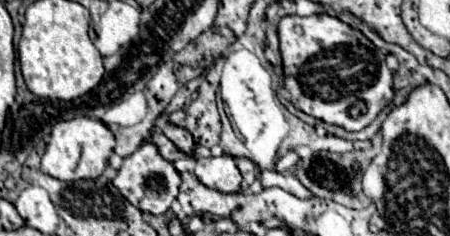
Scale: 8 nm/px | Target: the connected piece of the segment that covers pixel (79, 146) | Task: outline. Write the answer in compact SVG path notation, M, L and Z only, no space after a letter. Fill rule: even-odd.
M76 117L70 121L60 121L52 127L50 143L42 155L42 171L60 181L78 181L78 179L96 179L108 165L108 159L114 149L112 131L92 117Z

